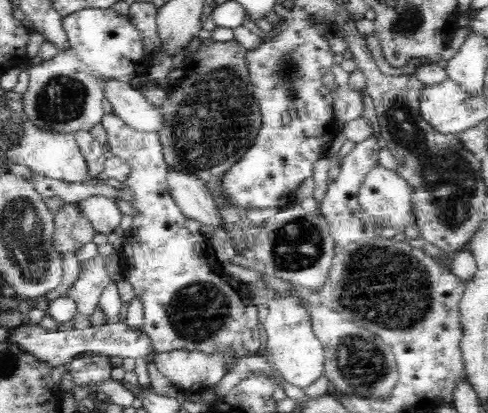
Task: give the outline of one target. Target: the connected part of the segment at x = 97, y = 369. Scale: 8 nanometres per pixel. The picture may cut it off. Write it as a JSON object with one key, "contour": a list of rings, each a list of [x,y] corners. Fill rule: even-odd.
{"contour":[[[86,352],[61,365],[73,377],[75,385],[98,385],[111,378],[110,357]]]}

